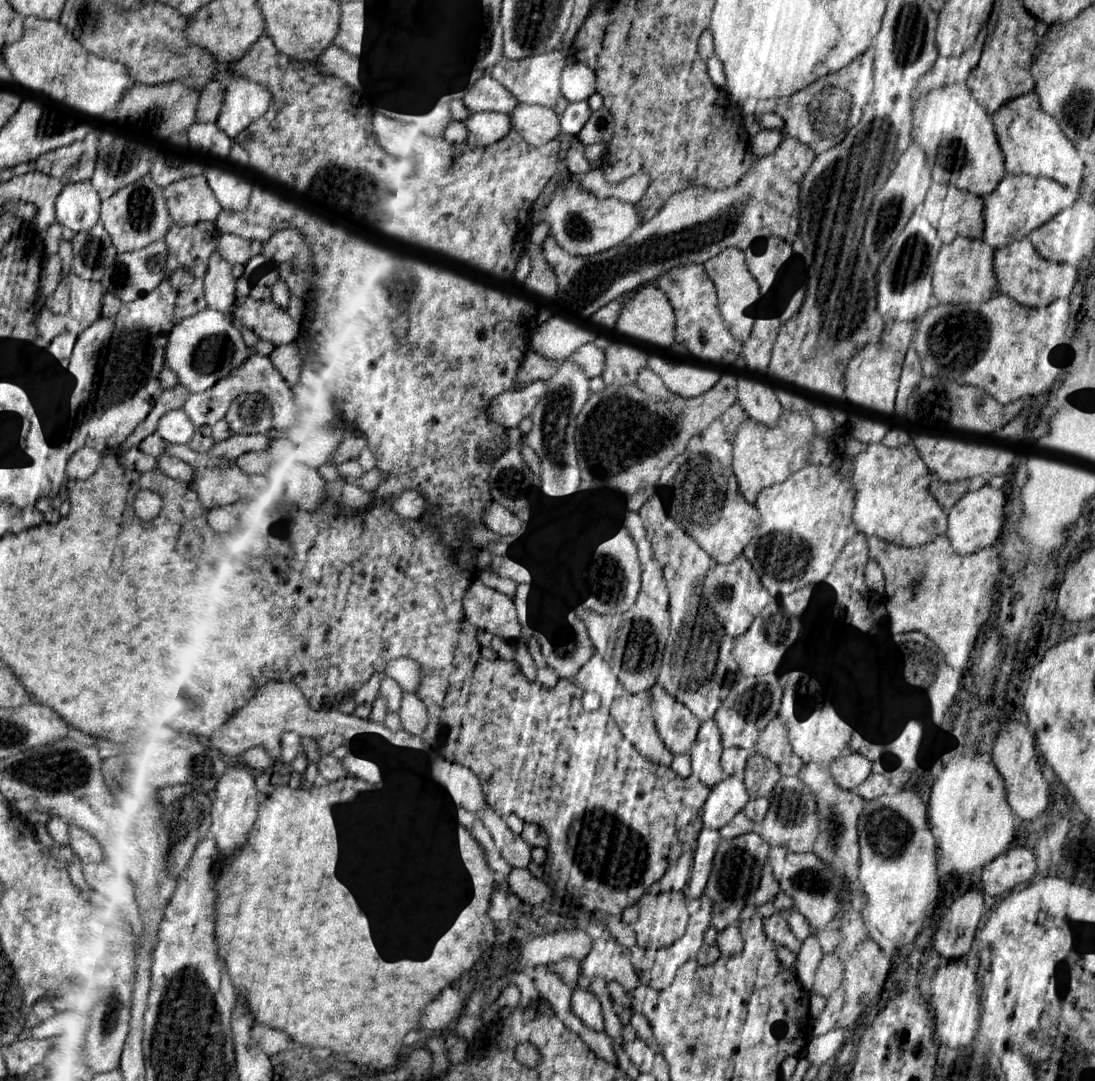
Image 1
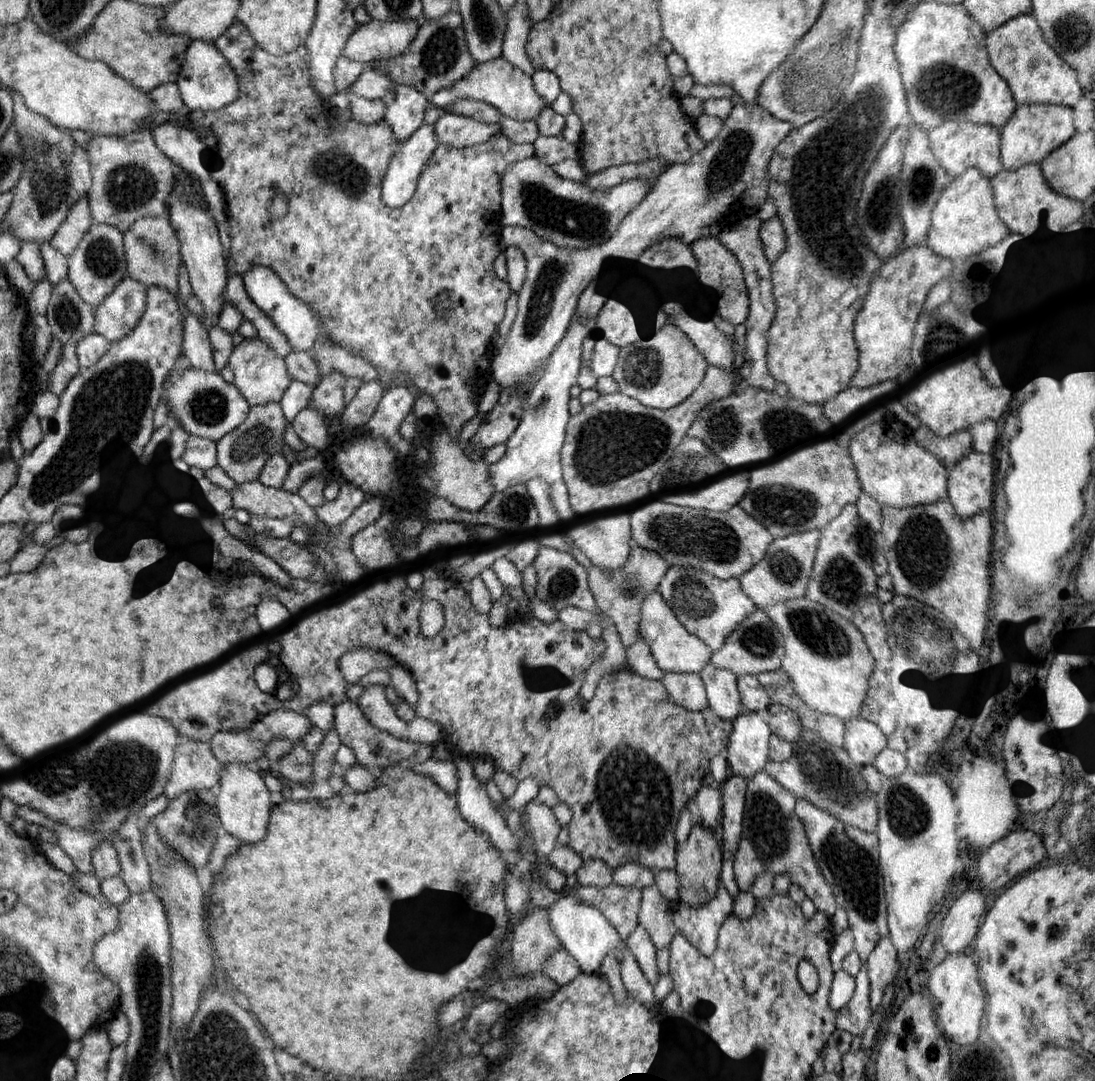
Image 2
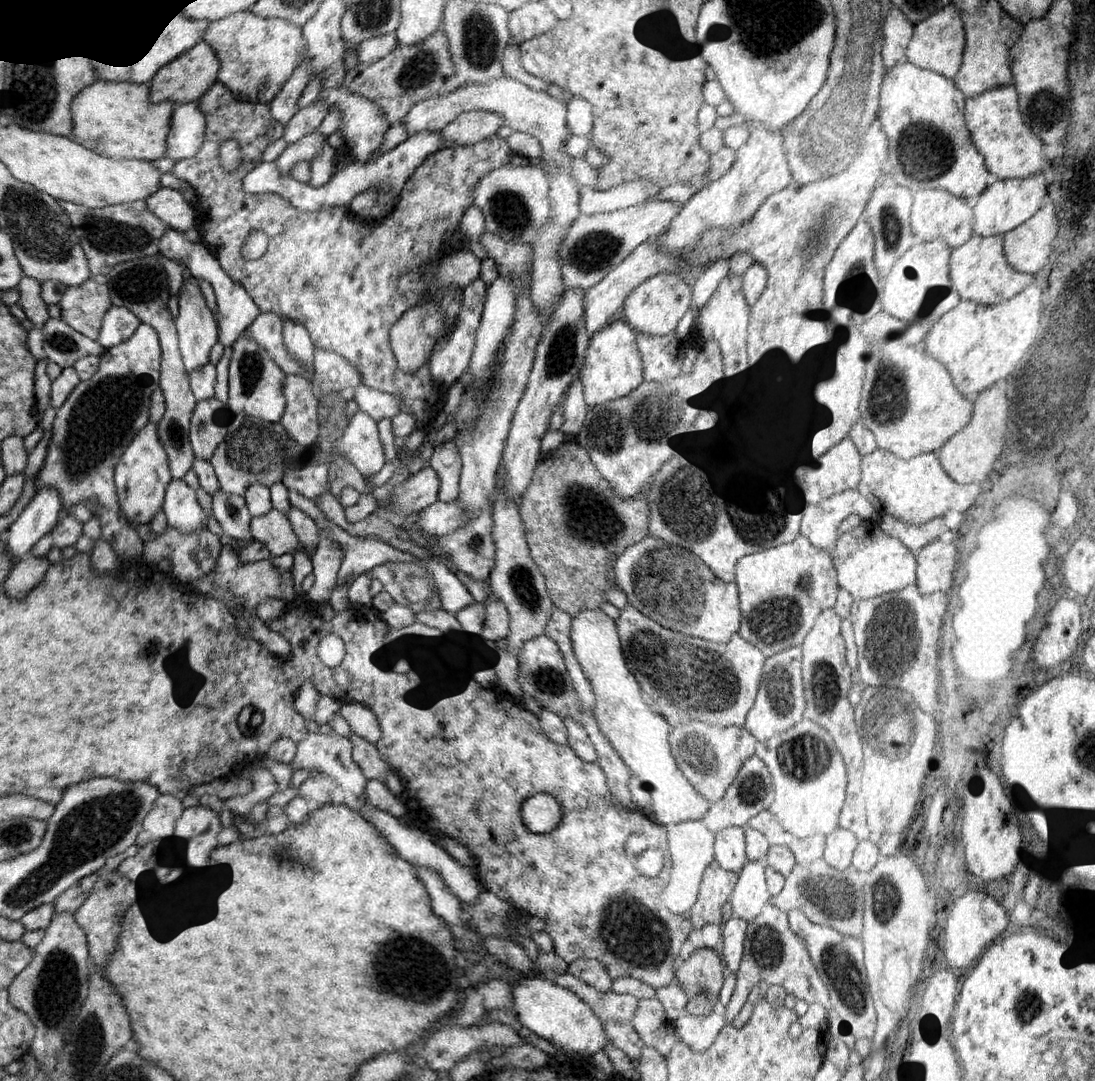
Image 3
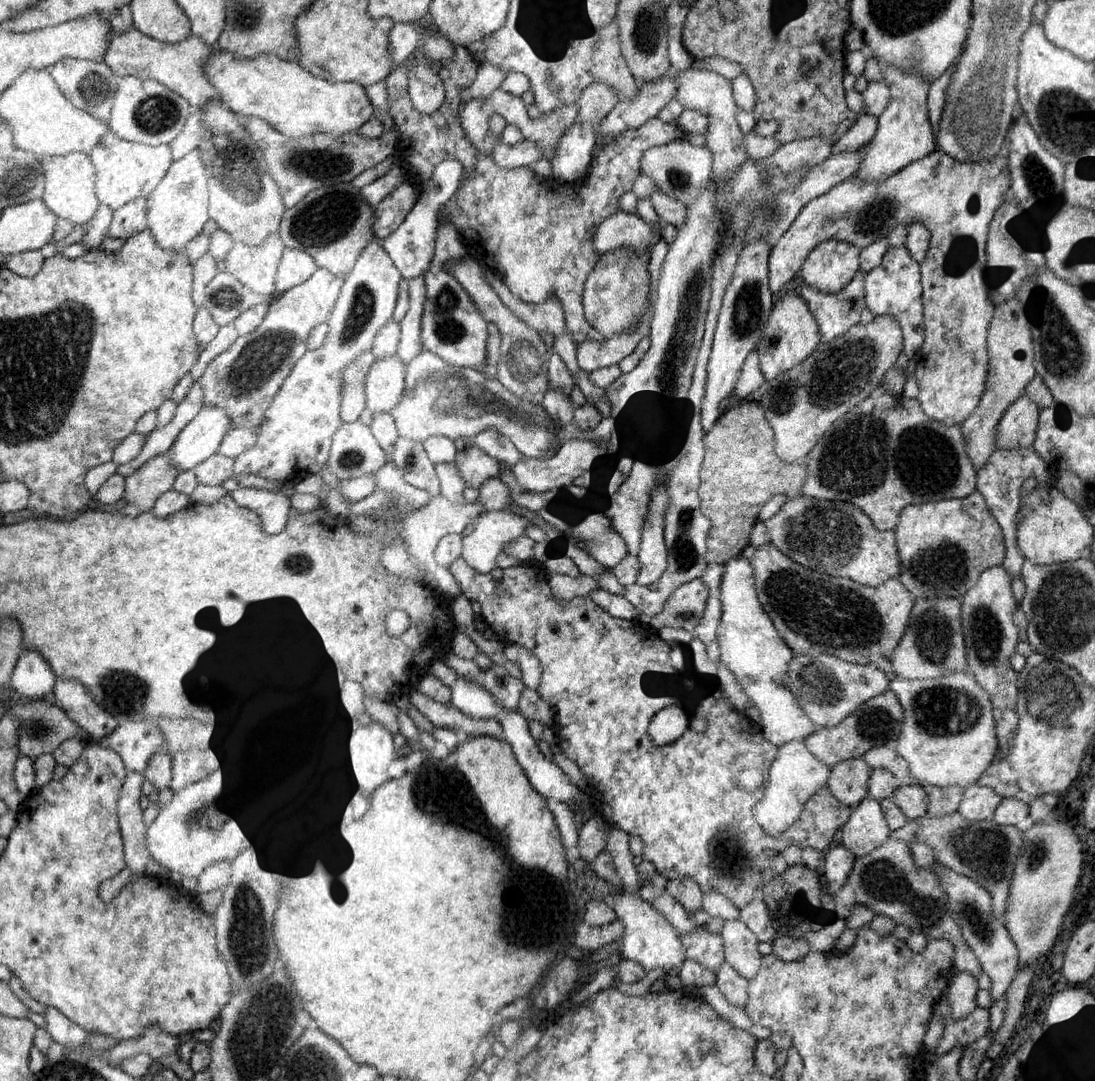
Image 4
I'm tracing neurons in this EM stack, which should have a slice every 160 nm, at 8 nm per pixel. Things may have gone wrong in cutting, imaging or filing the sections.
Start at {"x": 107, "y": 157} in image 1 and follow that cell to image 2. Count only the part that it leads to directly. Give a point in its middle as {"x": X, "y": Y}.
{"x": 80, "y": 221}

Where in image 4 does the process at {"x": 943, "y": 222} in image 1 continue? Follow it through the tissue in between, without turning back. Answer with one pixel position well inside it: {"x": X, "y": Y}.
{"x": 1088, "y": 186}

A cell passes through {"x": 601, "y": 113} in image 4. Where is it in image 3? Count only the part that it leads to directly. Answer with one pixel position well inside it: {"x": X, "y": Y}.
{"x": 537, "y": 113}

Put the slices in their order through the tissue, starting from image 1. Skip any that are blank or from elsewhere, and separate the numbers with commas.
1, 2, 3, 4

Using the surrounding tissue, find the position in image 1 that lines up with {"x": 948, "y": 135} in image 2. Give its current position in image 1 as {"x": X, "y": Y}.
{"x": 943, "y": 190}

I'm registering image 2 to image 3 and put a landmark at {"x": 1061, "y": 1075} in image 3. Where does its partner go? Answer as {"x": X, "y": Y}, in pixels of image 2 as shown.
{"x": 1085, "y": 998}

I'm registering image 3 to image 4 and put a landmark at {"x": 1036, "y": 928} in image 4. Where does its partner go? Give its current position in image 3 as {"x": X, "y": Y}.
{"x": 892, "y": 979}

